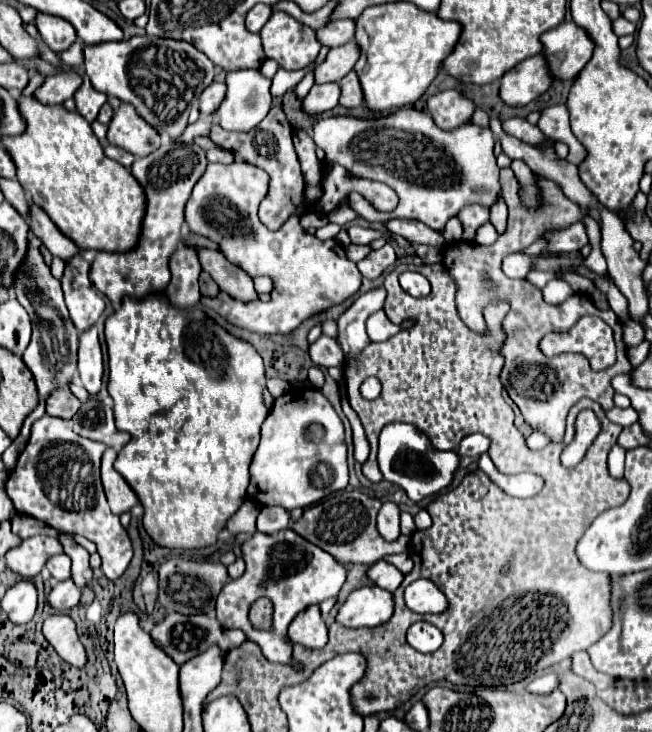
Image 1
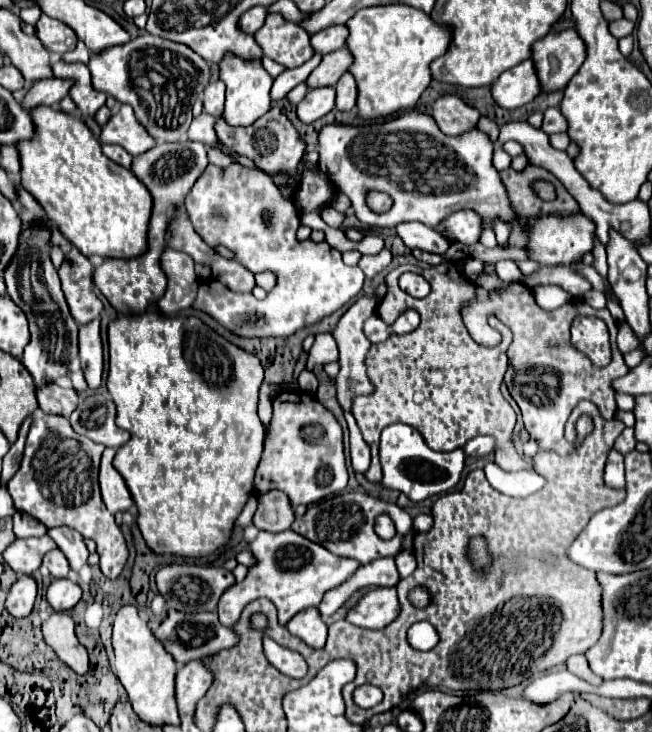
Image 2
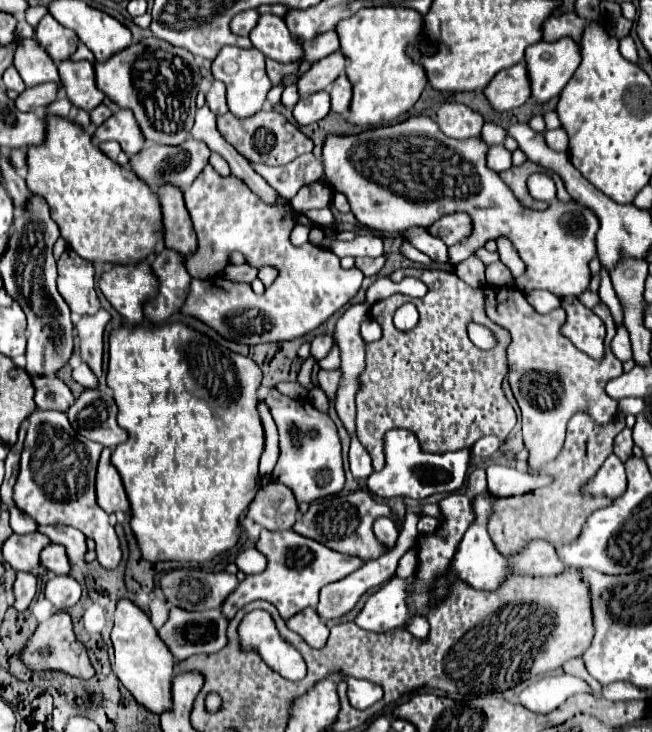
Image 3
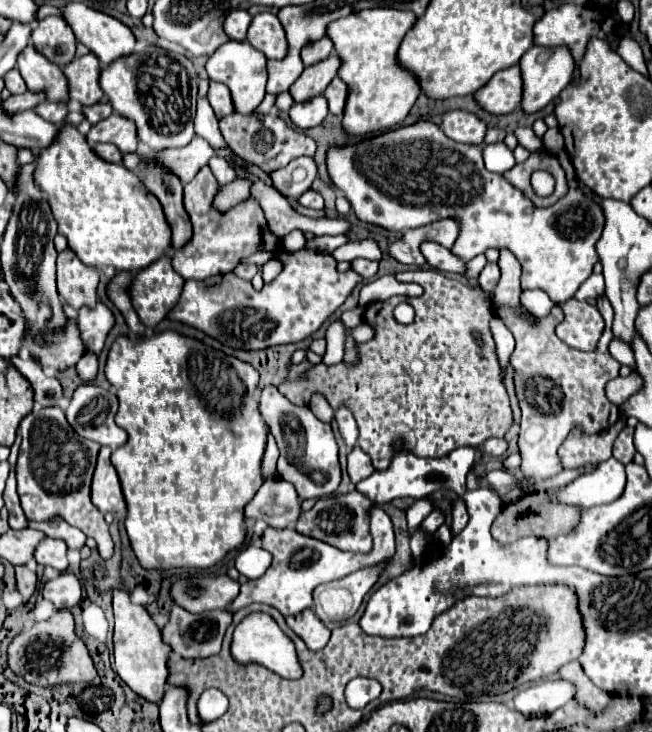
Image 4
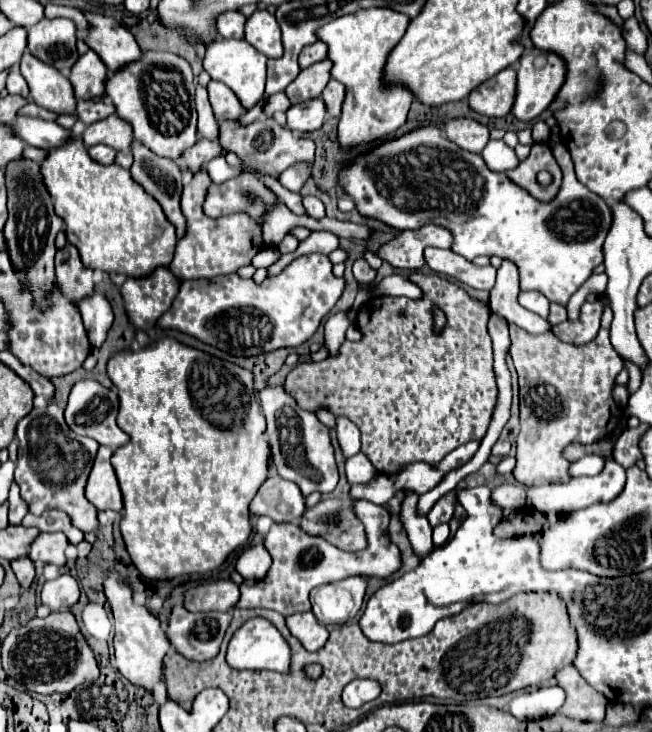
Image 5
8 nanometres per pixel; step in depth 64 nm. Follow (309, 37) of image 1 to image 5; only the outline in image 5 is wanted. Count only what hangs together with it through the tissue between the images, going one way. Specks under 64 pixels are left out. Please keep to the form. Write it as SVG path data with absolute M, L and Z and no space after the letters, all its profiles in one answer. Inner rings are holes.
M256 10L246 22L246 42L252 44L266 58L280 58L284 54L280 26L268 10Z

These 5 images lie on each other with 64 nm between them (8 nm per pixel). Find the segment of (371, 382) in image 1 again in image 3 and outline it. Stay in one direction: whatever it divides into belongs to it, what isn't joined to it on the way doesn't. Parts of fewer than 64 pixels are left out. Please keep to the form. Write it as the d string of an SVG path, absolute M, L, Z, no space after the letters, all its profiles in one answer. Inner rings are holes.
M360 302L360 304L354 304L350 306L336 322L336 330L334 330L334 340L340 348L340 358L342 358L342 366L340 366L340 372L342 372L342 380L340 380L340 386L338 386L338 392L336 392L336 412L340 416L340 420L344 422L346 430L350 434L354 434L354 398L356 398L356 392L360 390L360 374L364 372L366 364L364 364L364 354L366 354L366 342L362 340L360 336L360 324L368 318L368 312L370 312L370 304L366 302Z

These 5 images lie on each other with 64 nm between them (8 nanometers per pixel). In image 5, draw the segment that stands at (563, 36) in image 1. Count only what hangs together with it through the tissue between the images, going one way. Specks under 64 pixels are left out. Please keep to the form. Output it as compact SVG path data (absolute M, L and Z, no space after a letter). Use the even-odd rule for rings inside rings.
M538 48L524 52L522 58L518 60L518 92L516 92L516 102L514 102L512 114L524 122L534 120L556 98L556 94L560 92L560 88L564 84L564 76L566 76L566 62L558 54L550 54L550 52L538 50Z

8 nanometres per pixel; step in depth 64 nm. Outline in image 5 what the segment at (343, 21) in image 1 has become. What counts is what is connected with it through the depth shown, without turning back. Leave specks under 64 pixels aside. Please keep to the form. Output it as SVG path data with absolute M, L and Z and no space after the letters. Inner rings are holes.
M318 40L318 42L310 44L310 46L304 46L304 50L300 52L300 60L298 62L300 62L300 68L308 68L314 62L324 60L326 56L328 56L328 46L322 40Z

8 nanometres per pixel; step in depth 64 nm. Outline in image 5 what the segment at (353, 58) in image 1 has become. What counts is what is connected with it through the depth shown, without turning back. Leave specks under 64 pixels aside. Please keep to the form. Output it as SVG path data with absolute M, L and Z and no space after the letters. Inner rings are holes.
M322 60L322 62L316 62L308 68L304 68L298 78L286 88L286 96L290 98L292 104L300 104L300 102L306 102L306 100L312 100L312 98L320 98L324 86L328 84L328 80L332 78L330 76L330 70L332 70L332 60L328 62Z

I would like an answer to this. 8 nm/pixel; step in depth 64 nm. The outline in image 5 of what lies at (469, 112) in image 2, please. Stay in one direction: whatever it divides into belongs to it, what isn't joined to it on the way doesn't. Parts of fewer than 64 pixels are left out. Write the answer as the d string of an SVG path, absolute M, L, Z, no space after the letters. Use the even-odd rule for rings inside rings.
M452 118L446 122L444 130L448 140L470 152L482 152L490 140L488 128L472 118Z

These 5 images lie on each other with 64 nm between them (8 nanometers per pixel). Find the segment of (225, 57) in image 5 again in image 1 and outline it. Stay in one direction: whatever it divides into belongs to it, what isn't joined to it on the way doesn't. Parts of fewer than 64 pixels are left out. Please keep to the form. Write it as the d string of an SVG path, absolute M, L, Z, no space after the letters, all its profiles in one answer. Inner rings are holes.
M242 70L236 74L226 76L226 98L212 114L214 120L228 132L248 132L258 126L270 110L272 96L270 96L270 80L260 74L260 70Z

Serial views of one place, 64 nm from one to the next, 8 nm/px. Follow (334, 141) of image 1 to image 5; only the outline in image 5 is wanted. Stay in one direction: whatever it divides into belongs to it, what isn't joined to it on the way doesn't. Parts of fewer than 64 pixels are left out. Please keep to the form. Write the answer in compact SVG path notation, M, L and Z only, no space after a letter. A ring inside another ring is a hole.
M436 126L416 128L400 138L386 140L368 152L362 152L352 158L350 164L342 166L338 172L338 184L344 192L354 200L356 210L364 218L380 220L396 230L412 230L424 224L436 222L438 226L448 226L454 234L452 250L468 260L476 256L500 256L512 260L520 270L520 290L538 290L550 302L558 302L562 306L568 304L570 296L590 278L592 270L604 262L600 246L608 234L608 226L612 224L610 206L600 200L600 196L588 192L580 186L574 170L572 158L564 144L552 148L556 162L562 168L562 188L560 194L552 202L536 202L526 190L520 190L506 174L492 172L484 164L480 154L462 150L454 142L448 142L444 132Z

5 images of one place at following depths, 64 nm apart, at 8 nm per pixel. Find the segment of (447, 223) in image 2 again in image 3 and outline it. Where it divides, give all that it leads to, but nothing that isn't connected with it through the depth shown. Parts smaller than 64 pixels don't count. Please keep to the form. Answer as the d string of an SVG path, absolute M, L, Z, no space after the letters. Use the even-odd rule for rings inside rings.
M456 212L456 214L440 218L428 230L432 230L432 234L442 238L444 244L452 246L452 244L456 244L456 242L460 242L472 234L472 220L464 212Z

